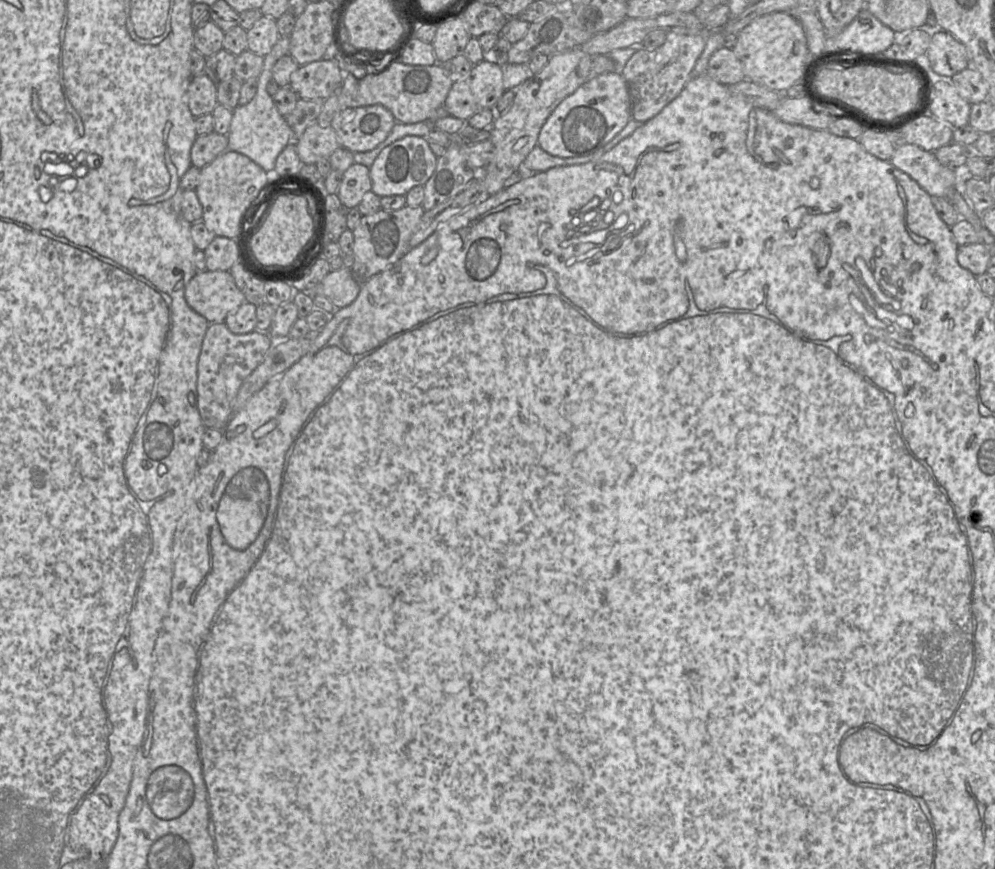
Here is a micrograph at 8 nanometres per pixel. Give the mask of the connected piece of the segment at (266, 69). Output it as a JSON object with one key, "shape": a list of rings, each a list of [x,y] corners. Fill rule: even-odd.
{"shape":[[[280,37],[269,54],[264,56],[264,65],[257,78],[257,91],[254,98],[246,105],[239,105],[233,110],[233,116],[227,134],[228,150],[242,154],[267,173],[273,174],[276,159],[281,151],[292,141],[292,131],[285,118],[279,113],[272,97],[267,92],[267,85],[272,80],[272,68],[283,56],[289,53],[289,37]]]}

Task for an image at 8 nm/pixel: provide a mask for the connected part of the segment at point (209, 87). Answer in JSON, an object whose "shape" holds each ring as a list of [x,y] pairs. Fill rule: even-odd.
{"shape":[[[206,74],[192,77],[188,86],[187,102],[195,118],[204,114],[212,114],[218,105],[217,84]]]}

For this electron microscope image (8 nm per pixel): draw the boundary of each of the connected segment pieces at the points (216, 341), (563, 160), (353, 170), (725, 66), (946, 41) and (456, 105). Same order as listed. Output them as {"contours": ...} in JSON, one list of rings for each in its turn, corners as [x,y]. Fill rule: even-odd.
{"contours":[[[[224,323],[209,324],[197,365],[197,407],[206,428],[223,430],[233,414],[234,400],[243,381],[263,361],[274,344],[269,333],[254,330],[234,334]]],[[[539,146],[534,147],[521,165],[520,177],[531,173],[540,173],[560,166],[578,165],[592,162],[599,158],[599,152],[580,157],[557,157],[543,151]]],[[[354,163],[343,172],[336,195],[347,209],[352,209],[357,208],[365,193],[371,191],[371,188],[369,168]]],[[[721,47],[711,55],[706,75],[727,86],[746,79],[742,64],[733,49],[724,47]]],[[[944,30],[931,34],[926,56],[931,70],[939,76],[952,77],[969,67],[965,46]]],[[[486,57],[482,62],[474,65],[465,78],[453,83],[443,107],[450,116],[467,121],[480,111],[487,109],[494,110],[505,91],[502,66],[490,57]]]]}

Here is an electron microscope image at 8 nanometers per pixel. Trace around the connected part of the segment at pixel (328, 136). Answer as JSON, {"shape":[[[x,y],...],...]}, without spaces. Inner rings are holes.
{"shape":[[[317,123],[310,125],[298,140],[293,141],[303,164],[315,164],[321,159],[328,159],[341,147],[333,128]]]}

